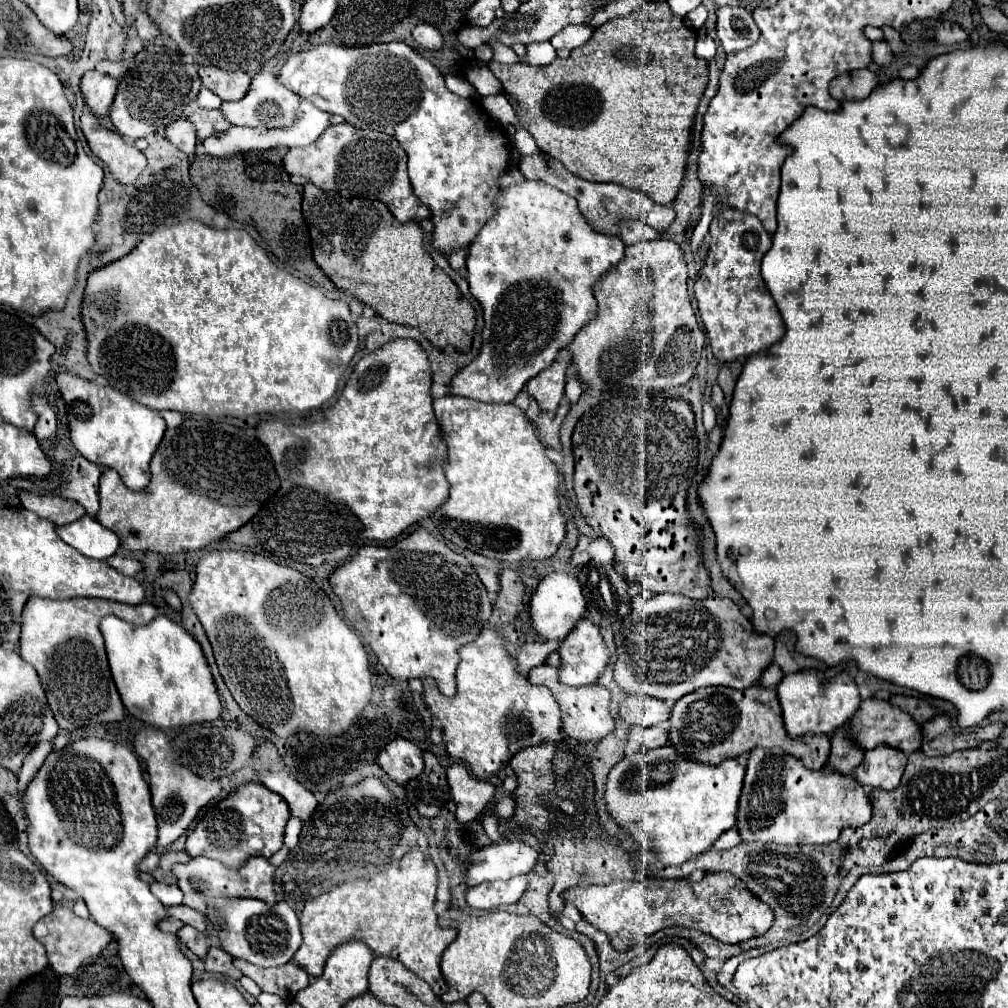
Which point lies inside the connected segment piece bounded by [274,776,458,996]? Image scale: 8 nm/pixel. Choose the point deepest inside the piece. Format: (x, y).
(361, 869)

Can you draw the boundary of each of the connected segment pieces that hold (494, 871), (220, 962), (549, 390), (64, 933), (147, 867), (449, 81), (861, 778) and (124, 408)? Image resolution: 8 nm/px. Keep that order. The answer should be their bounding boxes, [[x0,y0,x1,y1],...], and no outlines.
[[466,840,538,886],[204,948,242,980],[526,362,566,410],[34,906,112,976],[140,850,160,872],[445,74,474,98],[854,746,906,790],[56,374,166,490]]

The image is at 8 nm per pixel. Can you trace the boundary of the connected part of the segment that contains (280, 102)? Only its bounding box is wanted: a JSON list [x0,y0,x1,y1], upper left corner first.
[222,70,300,128]

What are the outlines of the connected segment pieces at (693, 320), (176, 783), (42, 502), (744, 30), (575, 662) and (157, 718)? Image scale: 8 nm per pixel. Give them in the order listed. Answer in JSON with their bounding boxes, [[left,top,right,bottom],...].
[[568,240,704,390],[134,728,222,846],[20,490,86,526],[716,6,758,52],[560,618,610,686],[100,614,222,728]]

